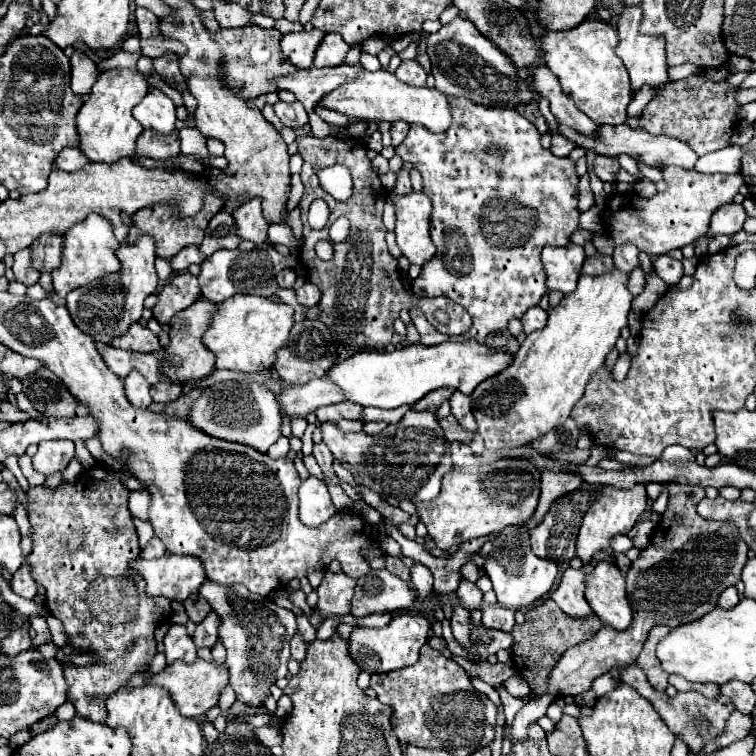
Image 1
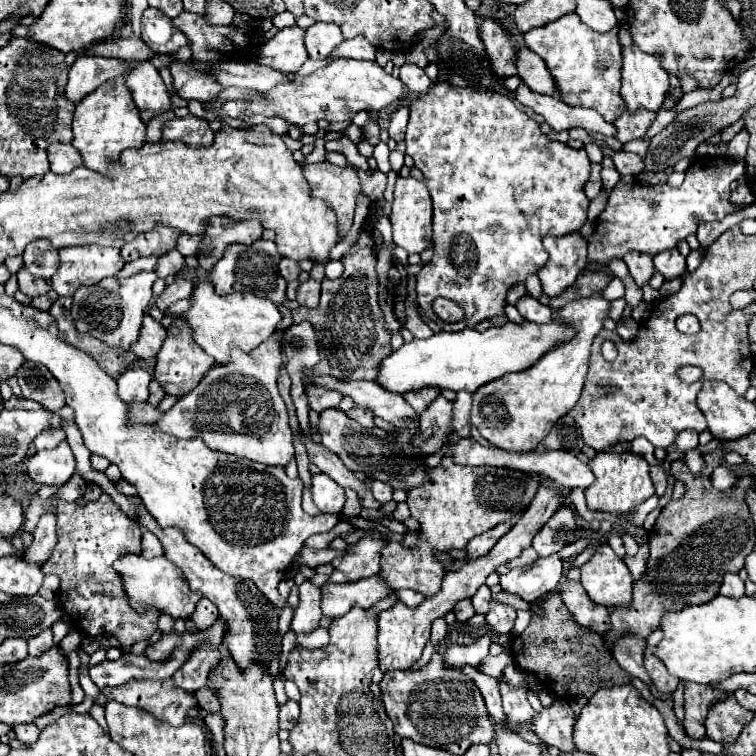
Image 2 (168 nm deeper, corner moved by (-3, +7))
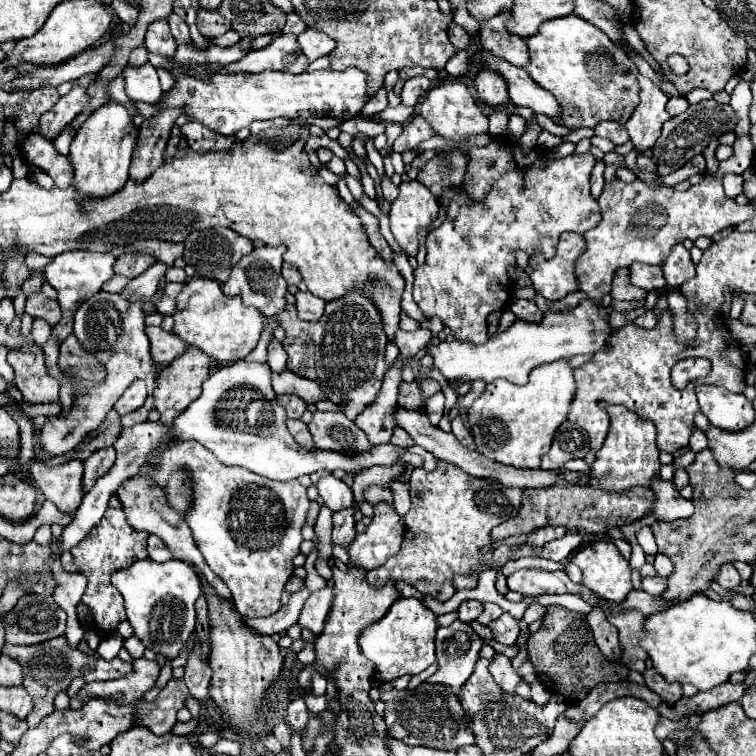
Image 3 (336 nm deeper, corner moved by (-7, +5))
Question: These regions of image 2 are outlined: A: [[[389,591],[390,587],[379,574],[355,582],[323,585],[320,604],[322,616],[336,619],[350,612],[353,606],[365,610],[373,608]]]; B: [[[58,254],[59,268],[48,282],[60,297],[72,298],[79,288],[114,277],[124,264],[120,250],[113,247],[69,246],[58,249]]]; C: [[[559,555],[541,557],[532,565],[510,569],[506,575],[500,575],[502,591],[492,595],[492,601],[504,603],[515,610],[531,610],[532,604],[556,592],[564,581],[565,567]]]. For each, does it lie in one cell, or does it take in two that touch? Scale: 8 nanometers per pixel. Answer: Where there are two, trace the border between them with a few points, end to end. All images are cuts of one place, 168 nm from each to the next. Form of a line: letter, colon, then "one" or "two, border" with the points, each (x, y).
A: one
B: one
C: two, border (502, 591), (505, 590), (516, 594), (531, 604)

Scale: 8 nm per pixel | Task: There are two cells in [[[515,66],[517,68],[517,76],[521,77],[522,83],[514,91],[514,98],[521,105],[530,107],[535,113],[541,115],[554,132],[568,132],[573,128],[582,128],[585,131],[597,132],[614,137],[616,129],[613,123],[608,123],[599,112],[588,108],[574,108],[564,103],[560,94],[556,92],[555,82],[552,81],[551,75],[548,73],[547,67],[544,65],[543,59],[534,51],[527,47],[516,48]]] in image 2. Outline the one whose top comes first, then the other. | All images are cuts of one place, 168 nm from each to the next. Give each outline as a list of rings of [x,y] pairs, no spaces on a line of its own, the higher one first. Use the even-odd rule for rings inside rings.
[[[527,47],[516,48],[515,66],[517,76],[521,77],[522,83],[526,83],[531,91],[562,100],[543,59],[537,53]]]
[[[520,83],[514,93],[514,98],[521,105],[530,107],[536,114],[541,115],[554,132],[568,132],[573,128],[582,128],[589,134],[597,132],[607,137],[616,135],[613,123],[605,121],[594,109],[571,107],[563,100],[531,91],[526,83]]]

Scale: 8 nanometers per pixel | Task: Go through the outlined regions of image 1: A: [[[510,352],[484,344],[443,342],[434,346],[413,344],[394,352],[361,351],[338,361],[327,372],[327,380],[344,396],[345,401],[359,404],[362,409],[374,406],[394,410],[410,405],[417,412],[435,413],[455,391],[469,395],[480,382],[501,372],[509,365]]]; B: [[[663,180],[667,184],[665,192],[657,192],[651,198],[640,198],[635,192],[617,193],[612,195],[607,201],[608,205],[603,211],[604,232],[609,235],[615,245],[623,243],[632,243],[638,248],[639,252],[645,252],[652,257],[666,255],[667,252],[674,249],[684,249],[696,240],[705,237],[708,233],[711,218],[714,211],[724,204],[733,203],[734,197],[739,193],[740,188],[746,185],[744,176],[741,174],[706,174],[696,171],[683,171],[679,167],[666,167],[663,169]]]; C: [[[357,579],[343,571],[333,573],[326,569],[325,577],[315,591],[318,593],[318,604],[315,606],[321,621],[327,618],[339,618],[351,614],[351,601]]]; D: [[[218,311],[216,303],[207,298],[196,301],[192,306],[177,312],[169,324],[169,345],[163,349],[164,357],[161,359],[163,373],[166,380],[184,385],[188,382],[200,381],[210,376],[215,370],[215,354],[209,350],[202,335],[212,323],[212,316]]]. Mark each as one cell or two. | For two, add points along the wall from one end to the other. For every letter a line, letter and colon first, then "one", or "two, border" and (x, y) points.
A: two, border (455, 390), (450, 386), (438, 387), (410, 406)
B: one
C: one
D: one

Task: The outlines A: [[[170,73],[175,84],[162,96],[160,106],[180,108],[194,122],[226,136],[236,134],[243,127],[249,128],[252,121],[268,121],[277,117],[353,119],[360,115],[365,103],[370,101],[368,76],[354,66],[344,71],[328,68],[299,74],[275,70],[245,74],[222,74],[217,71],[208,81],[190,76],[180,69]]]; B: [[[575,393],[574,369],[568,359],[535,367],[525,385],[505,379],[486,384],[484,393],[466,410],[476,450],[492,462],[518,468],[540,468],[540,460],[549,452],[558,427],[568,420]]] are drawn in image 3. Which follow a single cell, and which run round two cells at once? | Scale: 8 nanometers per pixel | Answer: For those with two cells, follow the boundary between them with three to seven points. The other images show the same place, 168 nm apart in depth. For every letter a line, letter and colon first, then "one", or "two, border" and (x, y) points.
A: one
B: one

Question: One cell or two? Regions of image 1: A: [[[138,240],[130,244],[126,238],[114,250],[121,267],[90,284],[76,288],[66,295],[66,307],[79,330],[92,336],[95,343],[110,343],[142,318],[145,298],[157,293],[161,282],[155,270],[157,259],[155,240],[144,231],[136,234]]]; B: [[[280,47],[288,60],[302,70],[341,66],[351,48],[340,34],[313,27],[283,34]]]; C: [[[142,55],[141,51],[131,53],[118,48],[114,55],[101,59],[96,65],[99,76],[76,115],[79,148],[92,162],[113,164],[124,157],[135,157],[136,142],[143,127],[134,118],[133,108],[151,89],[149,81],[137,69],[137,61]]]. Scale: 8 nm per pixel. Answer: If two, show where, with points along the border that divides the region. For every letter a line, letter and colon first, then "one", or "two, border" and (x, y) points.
A: one
B: two, border (327, 33), (315, 49), (312, 60), (313, 66)
C: two, border (137, 71), (135, 69), (119, 69), (116, 67), (99, 72)

